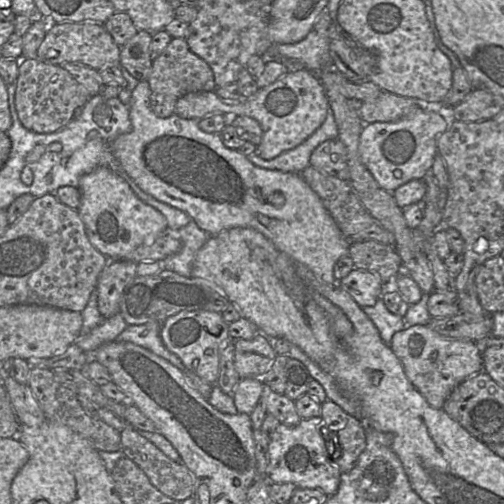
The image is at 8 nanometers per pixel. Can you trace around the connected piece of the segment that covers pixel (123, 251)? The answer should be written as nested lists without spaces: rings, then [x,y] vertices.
[[[98,167],[83,175],[79,180],[80,205],[77,209],[84,224],[90,243],[110,260],[124,259],[138,246],[152,241],[167,228],[165,216],[154,207],[142,201],[130,188],[128,183],[106,167]]]

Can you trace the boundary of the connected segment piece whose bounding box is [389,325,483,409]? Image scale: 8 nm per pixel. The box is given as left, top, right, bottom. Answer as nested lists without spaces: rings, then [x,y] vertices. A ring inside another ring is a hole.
[[[412,325],[396,332],[389,346],[400,360],[409,381],[435,409],[443,407],[460,382],[483,370],[481,350],[476,342],[447,338],[428,325]]]

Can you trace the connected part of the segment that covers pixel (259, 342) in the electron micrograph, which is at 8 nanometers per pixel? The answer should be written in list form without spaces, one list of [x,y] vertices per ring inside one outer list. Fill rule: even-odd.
[[[263,333],[252,339],[235,340],[234,365],[240,379],[254,377],[262,380],[276,356],[268,336]]]

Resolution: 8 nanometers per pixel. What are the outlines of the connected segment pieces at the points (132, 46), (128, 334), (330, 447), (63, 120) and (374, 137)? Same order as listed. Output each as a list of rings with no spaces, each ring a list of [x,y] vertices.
[[[138,30],[120,49],[119,62],[137,80],[147,80],[151,72],[153,57],[151,52],[152,34]]]
[[[159,322],[128,325],[127,328],[116,337],[115,341],[132,342],[142,346],[156,355],[168,360],[183,372],[183,370],[186,370],[186,367],[177,355],[166,348],[161,339],[161,325],[162,323]]]
[[[333,401],[321,404],[321,435],[328,456],[340,472],[349,472],[366,447],[366,430],[361,421]]]
[[[20,58],[16,79],[15,108],[21,124],[29,131],[52,133],[65,126],[91,97],[62,65],[35,58]]]
[[[417,109],[414,114],[394,122],[373,122],[365,124],[359,138],[359,156],[379,186],[393,193],[399,186],[413,179],[422,179],[432,167],[437,154],[437,137],[448,129],[446,119],[436,111]]]

